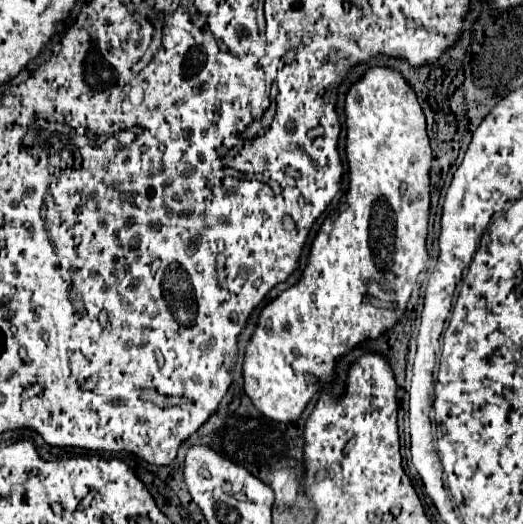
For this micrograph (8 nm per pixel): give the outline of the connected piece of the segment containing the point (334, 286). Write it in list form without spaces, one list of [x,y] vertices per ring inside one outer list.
[[[371,67],[363,79],[351,85],[345,115],[349,191],[343,195],[343,203],[347,209],[339,215],[329,215],[323,221],[311,245],[309,263],[301,281],[283,291],[261,311],[255,333],[245,349],[245,393],[267,419],[279,423],[299,421],[307,403],[319,391],[319,383],[331,383],[335,379],[337,361],[347,355],[349,349],[363,341],[375,341],[401,323],[417,275],[429,259],[425,241],[431,207],[431,145],[425,129],[425,115],[417,103],[415,91],[401,73]]]

